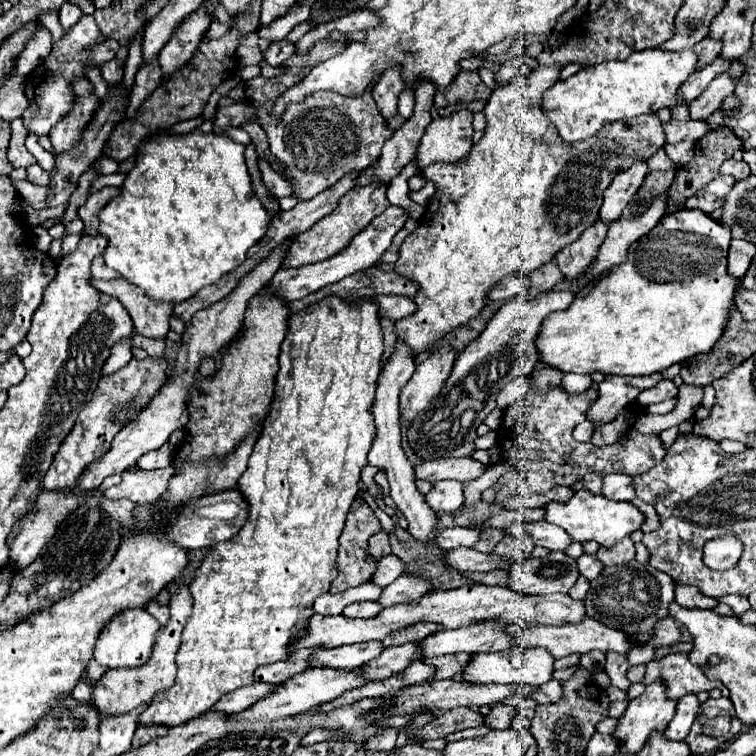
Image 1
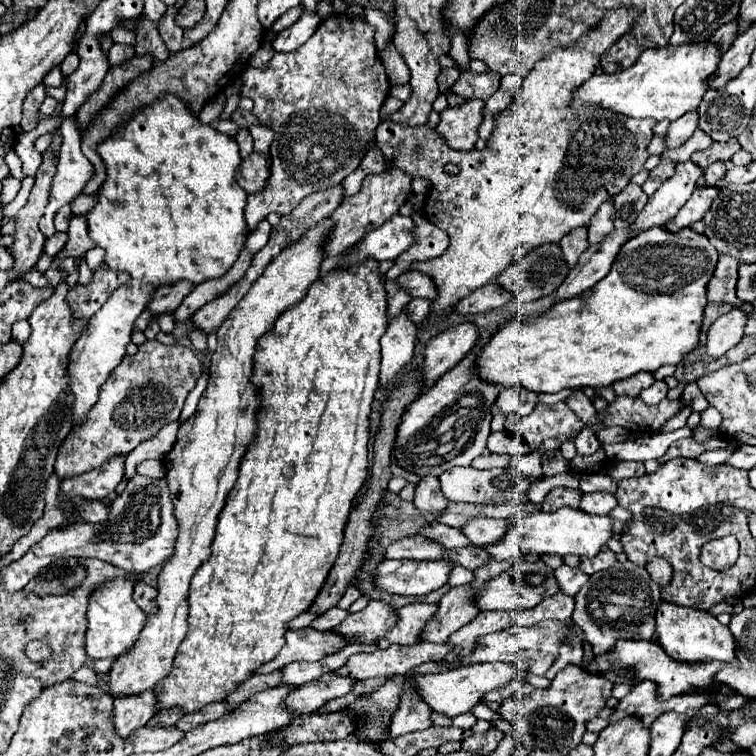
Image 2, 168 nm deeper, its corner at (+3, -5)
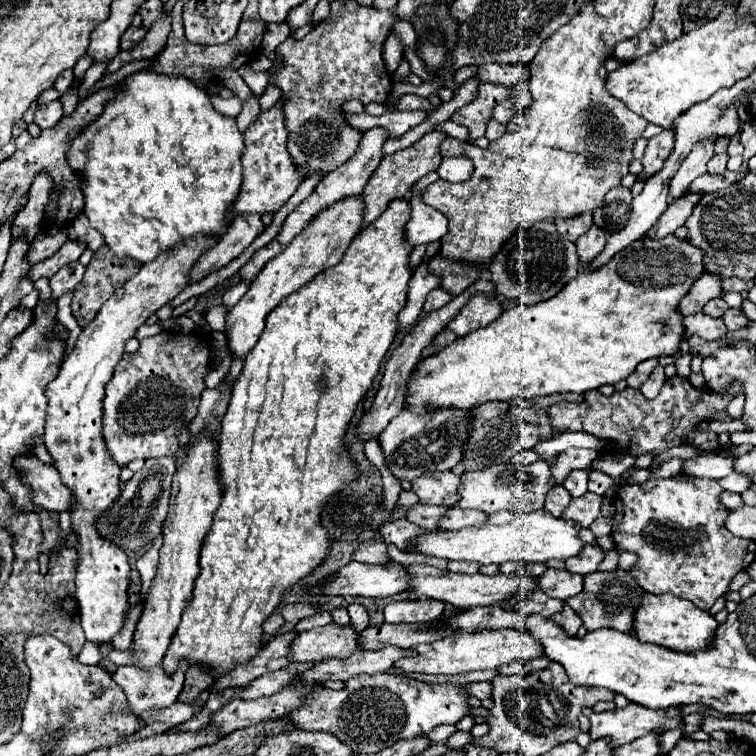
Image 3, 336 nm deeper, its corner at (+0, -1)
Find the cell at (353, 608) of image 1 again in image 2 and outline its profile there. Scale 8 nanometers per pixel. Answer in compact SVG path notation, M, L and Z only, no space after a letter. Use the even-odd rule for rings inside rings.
M333 607L333 609L329 609L327 613L323 613L321 617L317 617L317 621L313 621L313 625L309 625L309 627L321 629L321 631L329 631L329 629L337 627L347 615L349 615L349 611L339 609L339 607Z

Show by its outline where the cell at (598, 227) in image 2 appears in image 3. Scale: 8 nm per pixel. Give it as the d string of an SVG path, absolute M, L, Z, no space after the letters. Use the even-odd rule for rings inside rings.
M592 225L588 233L584 233L578 241L576 241L576 247L578 247L578 257L580 257L580 263L588 263L592 261L606 245L606 231L598 225Z

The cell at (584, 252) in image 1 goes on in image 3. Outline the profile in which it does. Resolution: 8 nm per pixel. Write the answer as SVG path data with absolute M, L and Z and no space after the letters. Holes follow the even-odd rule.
M582 213L580 217L572 217L568 221L556 221L558 233L572 243L590 227L592 227L592 213Z

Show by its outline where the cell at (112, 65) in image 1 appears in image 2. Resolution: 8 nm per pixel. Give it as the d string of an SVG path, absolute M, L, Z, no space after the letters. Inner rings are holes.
M113 43L111 49L109 49L109 63L111 63L111 65L121 65L121 63L125 63L127 59L131 59L133 53L135 53L133 45Z

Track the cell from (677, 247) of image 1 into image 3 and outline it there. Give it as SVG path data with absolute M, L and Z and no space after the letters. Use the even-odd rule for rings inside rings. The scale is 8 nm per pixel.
M676 235L664 239L642 237L616 253L604 267L580 271L576 281L570 281L556 297L530 307L518 305L508 309L488 327L464 335L438 355L424 359L408 379L406 405L416 411L438 407L470 409L486 401L532 399L564 391L584 393L602 385L614 385L626 379L638 363L678 353L686 333L678 305L702 273L704 251L688 239L678 239Z

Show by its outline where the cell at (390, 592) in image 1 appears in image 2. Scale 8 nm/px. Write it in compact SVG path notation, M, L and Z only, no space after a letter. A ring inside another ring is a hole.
M369 601L369 605L359 613L349 613L349 617L341 623L341 627L333 629L333 633L341 633L341 637L353 637L353 643L359 645L377 645L379 639L395 625L395 609L383 601Z

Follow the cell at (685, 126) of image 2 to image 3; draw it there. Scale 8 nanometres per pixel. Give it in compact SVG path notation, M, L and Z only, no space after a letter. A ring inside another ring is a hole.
M664 129L660 135L648 139L648 147L646 147L646 153L642 157L642 163L644 163L644 173L640 173L640 177L650 177L654 173L658 173L664 165L664 161L670 157L672 149L674 149L674 129Z

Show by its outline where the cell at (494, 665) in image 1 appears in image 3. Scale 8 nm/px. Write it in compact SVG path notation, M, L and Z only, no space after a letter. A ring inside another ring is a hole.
M378 673L376 677L354 677L342 691L314 687L314 695L288 719L300 729L334 733L356 753L376 753L398 739L428 735L436 725L458 723L470 713L468 699L462 683L426 683L402 673Z

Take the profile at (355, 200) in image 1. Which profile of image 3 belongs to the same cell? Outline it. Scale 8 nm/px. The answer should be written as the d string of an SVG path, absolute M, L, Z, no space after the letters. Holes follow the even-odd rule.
M432 131L428 135L424 135L420 141L416 141L412 147L408 149L402 149L398 151L396 155L388 155L382 159L382 163L378 165L378 169L372 173L368 185L364 187L362 191L362 201L364 201L364 215L362 215L362 225L360 229L364 229L368 223L372 223L376 217L380 217L382 211L386 211L388 203L394 201L394 199L404 199L406 193L410 193L412 185L416 183L416 179L424 177L426 173L430 171L436 171L442 157L440 157L440 151L438 151L438 143L444 139L446 135L444 133L438 133L438 131Z

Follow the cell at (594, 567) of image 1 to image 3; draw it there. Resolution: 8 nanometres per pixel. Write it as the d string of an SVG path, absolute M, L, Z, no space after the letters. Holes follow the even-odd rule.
M548 569L540 577L540 589L546 595L558 597L562 601L566 601L572 595L578 595L582 585L584 585L584 577L574 575L574 573L566 571L566 569Z

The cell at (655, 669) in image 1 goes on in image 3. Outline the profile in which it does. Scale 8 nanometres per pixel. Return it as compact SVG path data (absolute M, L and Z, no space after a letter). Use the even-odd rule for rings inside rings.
M628 703L622 709L592 713L590 715L592 727L588 733L592 739L610 737L612 747L620 747L642 735L652 733L658 727L662 727L664 731L678 729L682 725L682 719L684 719L684 715L682 715L680 707L652 711L644 705Z

